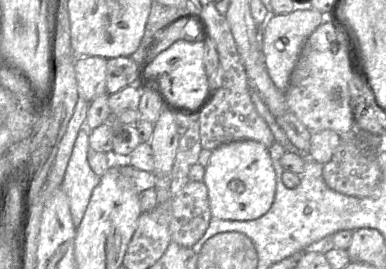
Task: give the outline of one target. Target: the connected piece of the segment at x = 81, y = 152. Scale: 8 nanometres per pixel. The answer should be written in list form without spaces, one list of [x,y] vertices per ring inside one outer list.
[[[86,127],[79,131],[61,184],[68,196],[76,229],[84,217],[93,189],[100,182],[100,176],[92,171],[87,160],[89,131]]]

